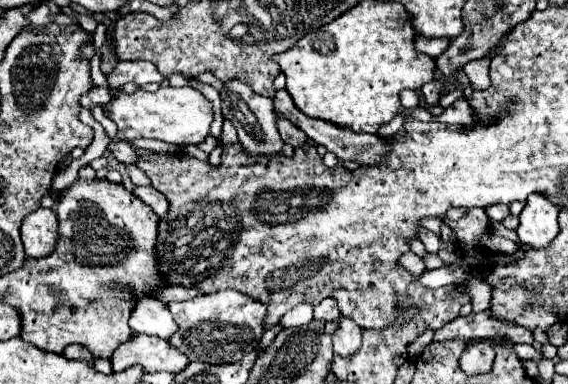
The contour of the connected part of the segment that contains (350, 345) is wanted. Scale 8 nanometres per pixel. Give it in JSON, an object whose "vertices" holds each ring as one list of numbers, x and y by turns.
{"vertices":[[340,317,338,331,334,333,334,353,340,357,350,357,362,345,362,329,354,325,348,317]]}

